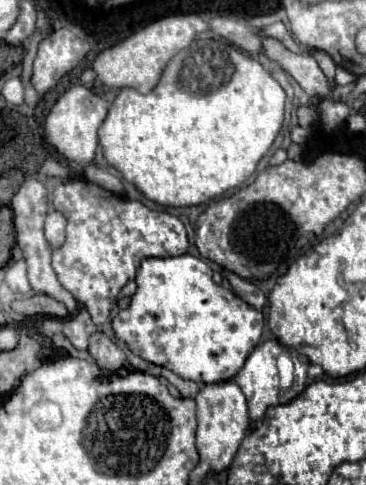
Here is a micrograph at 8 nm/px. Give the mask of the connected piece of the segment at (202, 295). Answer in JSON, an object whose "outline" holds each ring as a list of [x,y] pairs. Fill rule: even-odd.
{"outline":[[[195,255],[179,257],[147,257],[137,267],[137,291],[131,305],[113,317],[115,337],[125,343],[137,357],[173,371],[183,379],[197,383],[221,383],[233,379],[243,367],[247,355],[263,333],[263,315],[255,307],[239,299],[231,289],[213,283],[211,267]]]}

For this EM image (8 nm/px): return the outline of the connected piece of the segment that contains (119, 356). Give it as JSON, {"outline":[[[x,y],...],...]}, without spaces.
{"outline":[[[99,331],[93,333],[89,339],[89,355],[95,359],[101,371],[107,371],[107,375],[115,373],[125,365],[125,351]]]}

